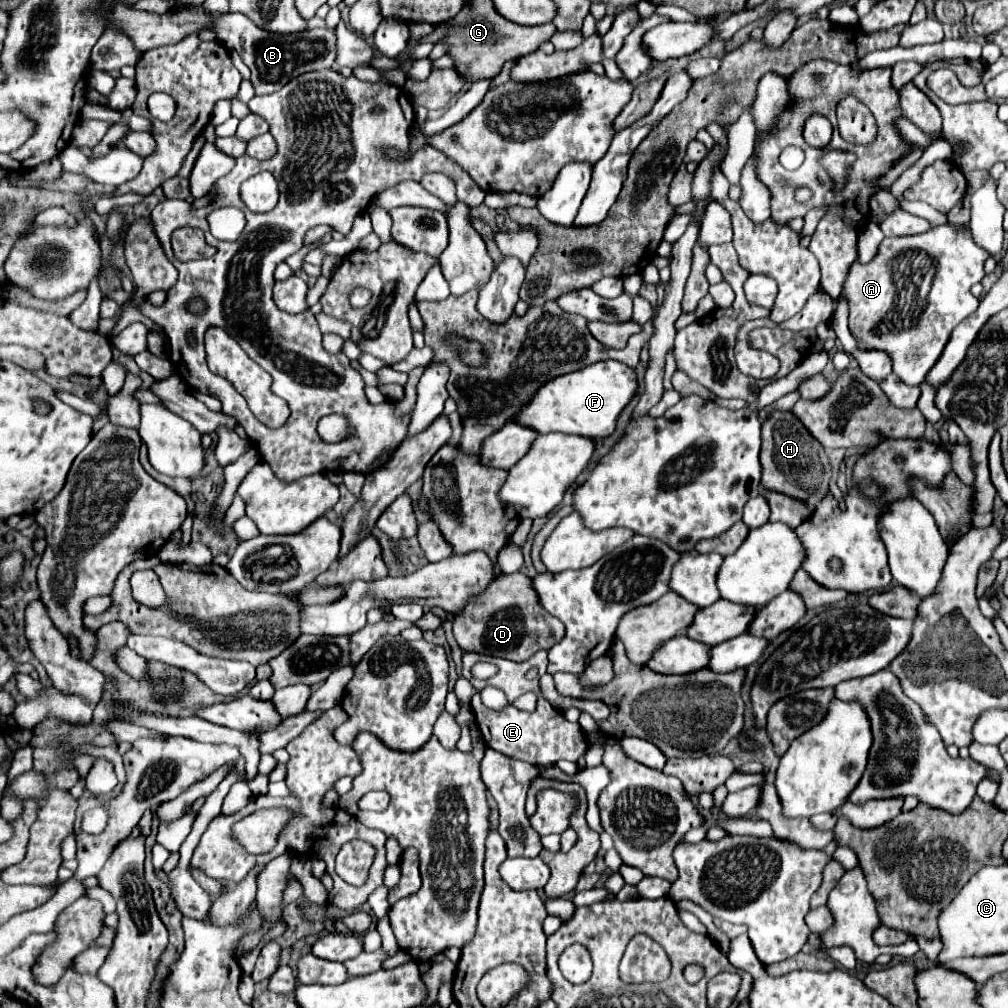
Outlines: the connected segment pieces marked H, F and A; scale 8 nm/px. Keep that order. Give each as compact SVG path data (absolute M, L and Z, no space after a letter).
M777 411L777 415L769 415L761 429L761 441L761 485L769 491L777 491L807 503L809 511L813 513L817 509L817 503L829 495L829 481L833 479L829 457L825 455L821 443L817 443L817 439L813 439L813 435L805 431L803 423L791 411Z
M613 359L601 361L541 385L533 399L519 407L519 411L513 415L513 421L533 429L535 433L569 433L589 439L607 437L613 433L617 415L629 403L635 389L637 375L631 367Z
M949 225L933 227L933 229L929 229L927 233L921 233L921 235L885 237L885 239L881 241L881 245L877 247L875 257L873 257L869 263L863 265L863 263L859 263L859 259L853 261L853 265L851 265L851 269L849 269L849 273L847 273L847 279L845 279L845 283L843 283L843 291L841 291L841 295L839 295L839 299L845 299L845 301L847 301L847 307L849 307L849 329L851 329L851 333L853 333L853 337L855 337L857 341L861 341L867 349L881 349L881 351L889 353L891 363L893 363L893 373L895 373L903 383L907 383L907 385L921 385L923 379L925 379L925 375L927 375L927 371L929 371L929 369L935 365L935 361L939 359L939 355L941 355L941 351L943 351L943 347L945 347L945 343L949 341L951 331L953 331L967 315L971 315L971 313L977 309L979 301L971 295L969 289L971 289L971 285L979 283L979 281L985 277L985 271L983 271L985 259L987 259L985 251L981 251L981 247L977 247L977 245L973 243L973 239L969 239L969 231L967 231L967 235L959 235L959 233L955 233Z

